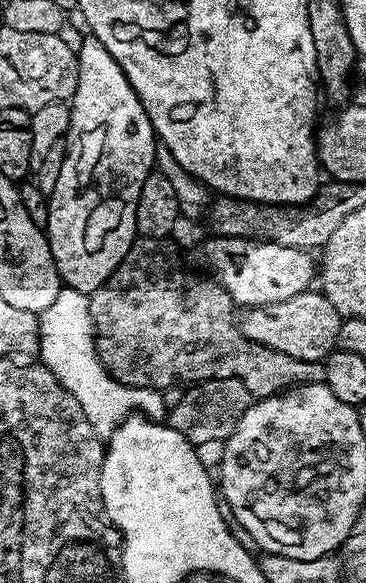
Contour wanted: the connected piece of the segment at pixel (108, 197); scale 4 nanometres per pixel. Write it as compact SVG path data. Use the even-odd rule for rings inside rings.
M87 40L77 57L79 79L75 95L69 99L71 126L65 135L61 176L57 176L57 188L53 188L49 196L49 220L45 233L60 279L65 280L68 287L82 290L89 296L109 280L109 276L119 267L135 243L137 196L141 196L141 184L145 184L153 172L157 139L137 92L106 48L94 40Z

